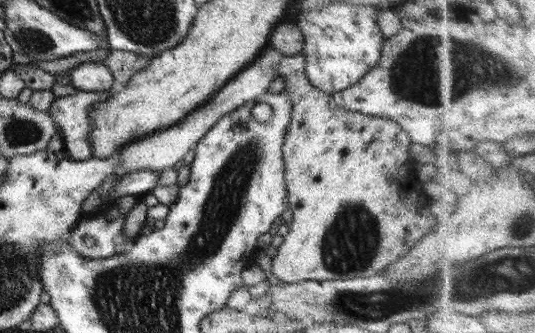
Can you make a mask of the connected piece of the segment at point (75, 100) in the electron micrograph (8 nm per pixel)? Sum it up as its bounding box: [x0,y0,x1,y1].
[48,90,112,160]

